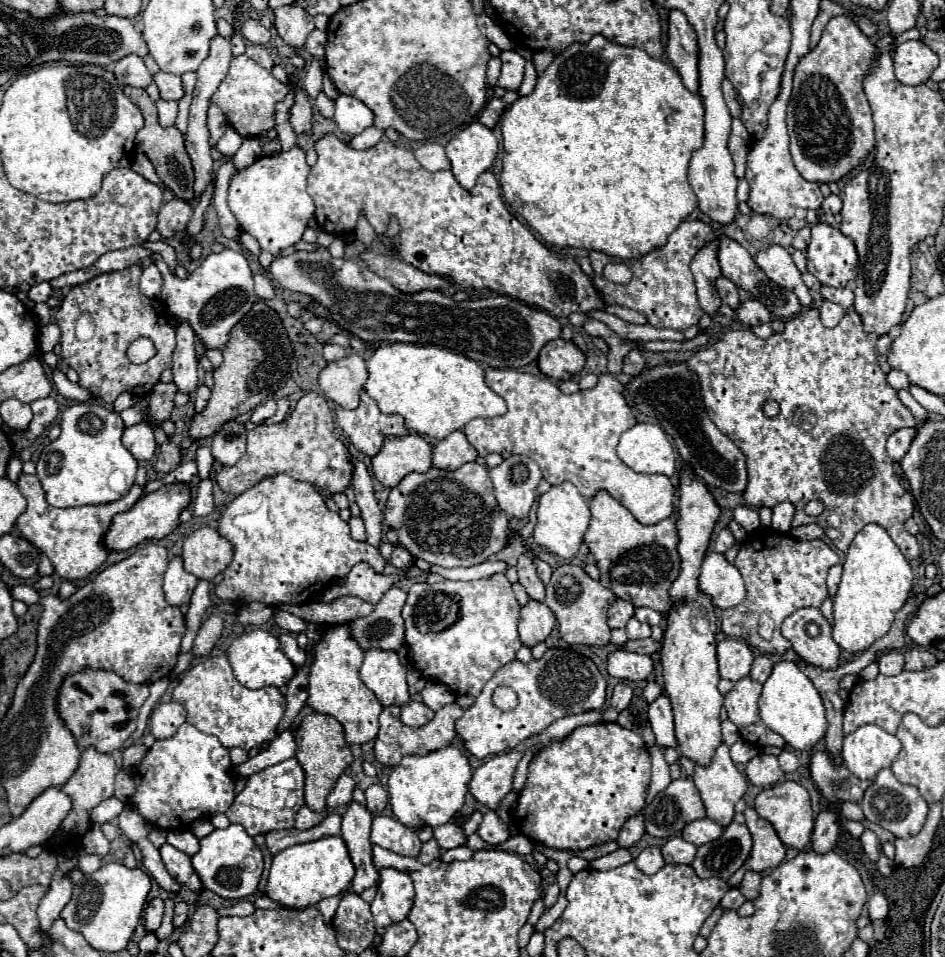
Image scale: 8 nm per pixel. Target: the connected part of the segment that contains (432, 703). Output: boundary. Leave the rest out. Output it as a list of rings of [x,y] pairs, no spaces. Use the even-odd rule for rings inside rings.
[[[426,682],[424,690],[420,692],[422,694],[422,700],[428,708],[432,708],[434,712],[440,710],[442,706],[446,704],[452,704],[456,700],[456,694],[450,692],[450,688],[442,682]]]

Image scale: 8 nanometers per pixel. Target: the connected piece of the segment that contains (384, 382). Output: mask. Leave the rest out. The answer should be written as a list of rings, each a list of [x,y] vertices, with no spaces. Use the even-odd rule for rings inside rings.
[[[388,344],[380,346],[366,362],[370,378],[364,384],[364,392],[376,400],[384,414],[400,414],[406,420],[406,428],[418,434],[442,440],[454,430],[462,430],[474,418],[494,418],[506,412],[506,402],[492,392],[484,382],[484,370],[478,362],[466,358],[464,354],[454,354],[438,346],[416,346],[416,344]]]

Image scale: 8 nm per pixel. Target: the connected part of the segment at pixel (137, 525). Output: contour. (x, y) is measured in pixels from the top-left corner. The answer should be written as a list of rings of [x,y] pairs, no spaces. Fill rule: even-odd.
[[[166,484],[164,488],[140,498],[136,506],[132,506],[132,510],[116,514],[116,518],[112,518],[108,532],[104,534],[104,546],[108,550],[130,550],[142,544],[144,540],[166,538],[178,526],[180,522],[178,516],[188,504],[190,504],[190,490],[186,484]]]

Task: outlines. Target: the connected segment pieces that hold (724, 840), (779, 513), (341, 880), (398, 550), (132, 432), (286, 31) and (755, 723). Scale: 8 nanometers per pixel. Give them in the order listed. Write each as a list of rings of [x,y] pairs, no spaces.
[[[732,822],[724,828],[722,836],[710,844],[698,848],[694,862],[690,864],[700,878],[728,880],[750,856],[752,836],[746,824]]]
[[[780,502],[778,506],[774,506],[772,510],[772,528],[778,532],[788,532],[792,528],[792,518],[796,508],[792,506],[792,502]]]
[[[326,836],[308,844],[296,844],[278,852],[266,882],[266,896],[286,908],[306,908],[318,904],[322,898],[336,896],[348,890],[354,878],[354,866],[348,848],[340,836]]]
[[[394,546],[394,554],[392,554],[392,562],[390,564],[400,568],[400,570],[408,570],[410,564],[412,564],[412,556],[410,556],[410,552],[406,548]]]
[[[144,422],[126,428],[122,434],[122,444],[136,460],[150,460],[158,448],[152,428]]]
[[[282,6],[276,8],[274,12],[276,12],[276,30],[280,38],[292,48],[302,48],[306,36],[314,30],[314,18],[300,16],[300,6]]]
[[[742,678],[734,682],[734,688],[726,694],[724,706],[728,710],[728,718],[738,726],[740,736],[752,746],[780,746],[784,748],[784,738],[772,732],[758,714],[758,698],[762,694],[762,684],[752,678]]]

